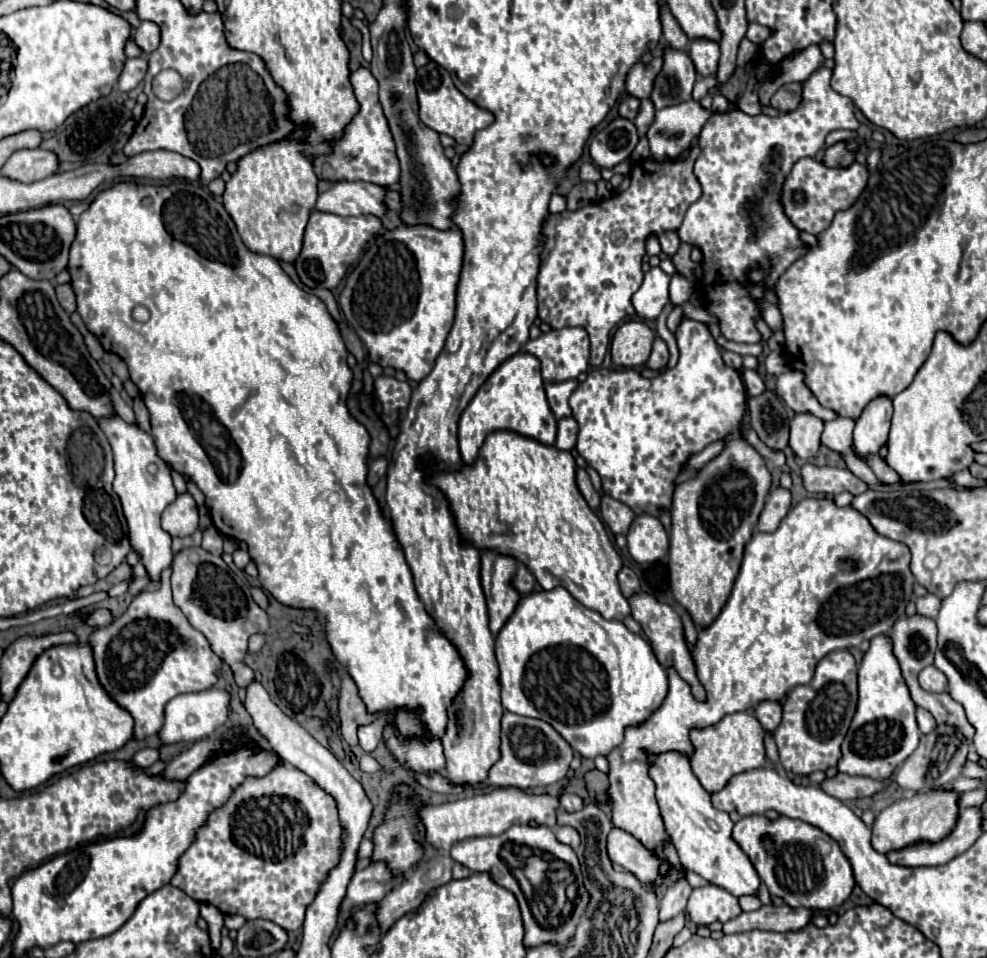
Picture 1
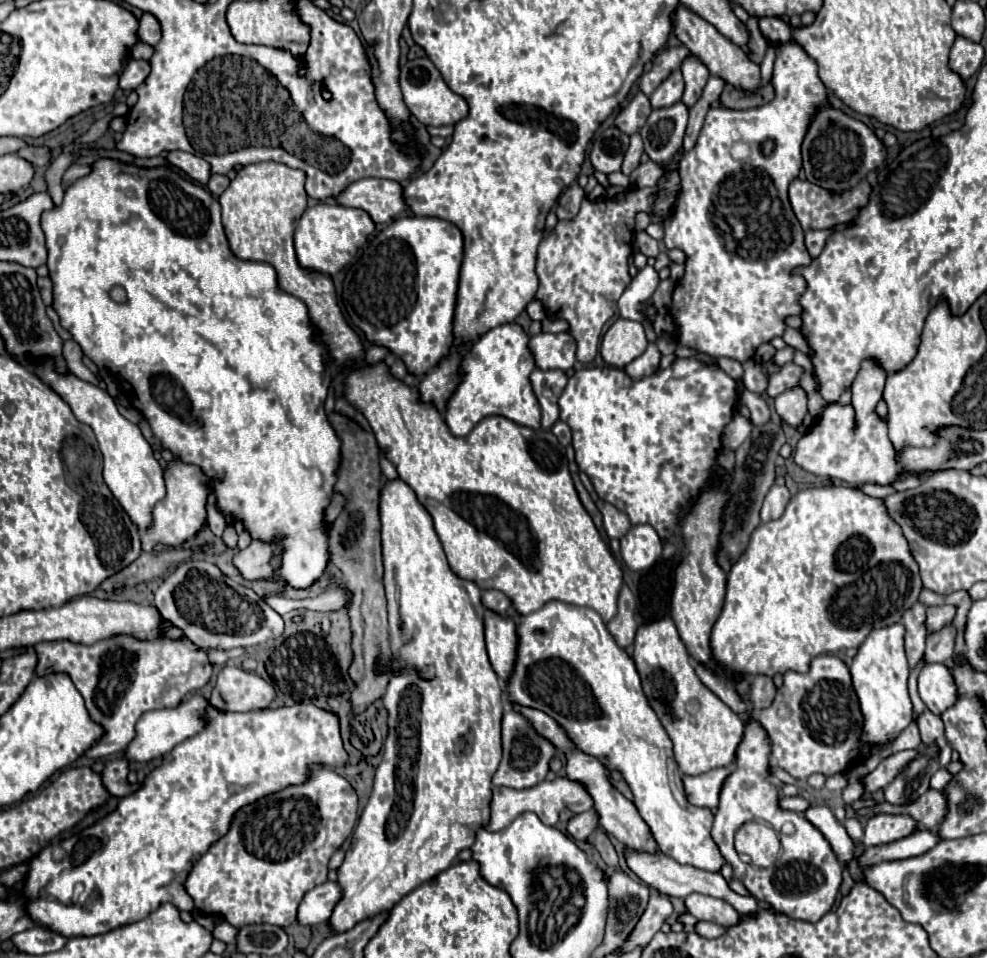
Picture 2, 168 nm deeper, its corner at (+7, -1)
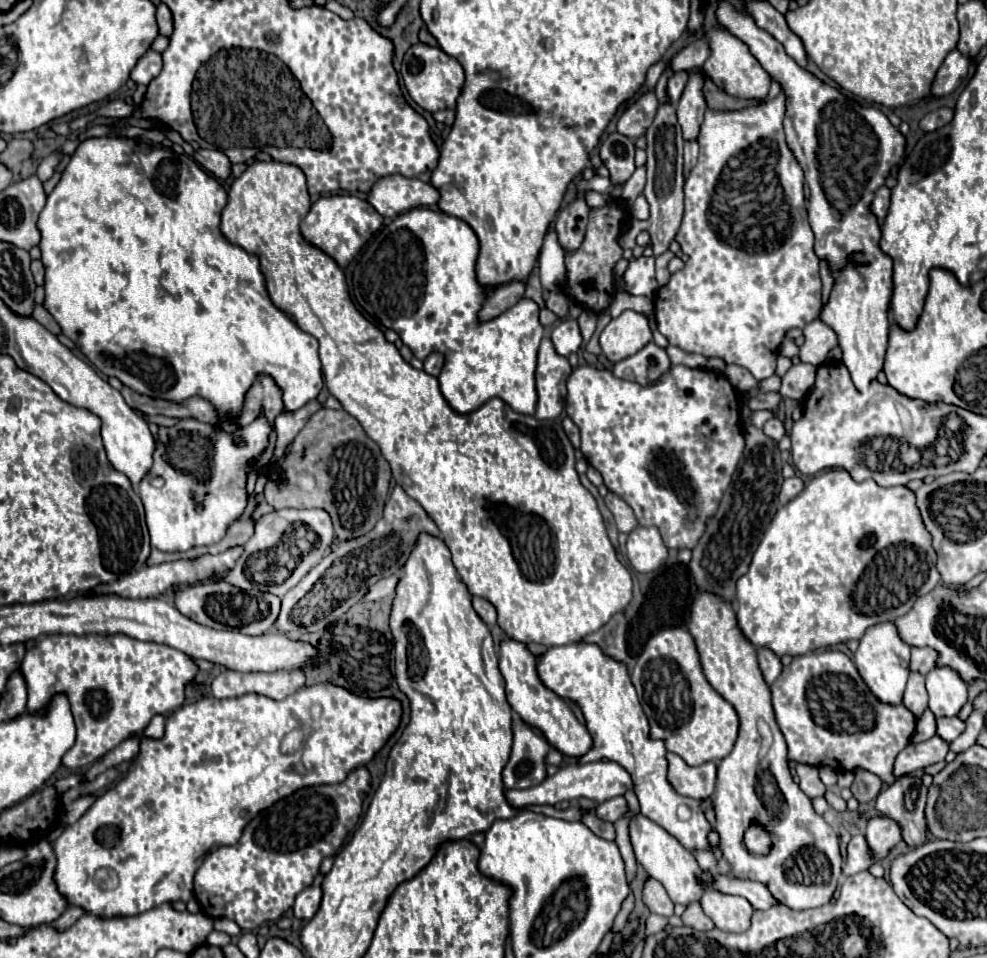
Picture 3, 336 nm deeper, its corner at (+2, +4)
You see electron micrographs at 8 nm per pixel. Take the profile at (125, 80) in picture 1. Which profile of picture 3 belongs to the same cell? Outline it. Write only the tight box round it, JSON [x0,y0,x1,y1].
[130,49,162,85]

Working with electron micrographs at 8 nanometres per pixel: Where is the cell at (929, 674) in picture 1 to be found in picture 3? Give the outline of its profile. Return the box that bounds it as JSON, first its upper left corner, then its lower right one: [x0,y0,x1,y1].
[926,667,968,717]

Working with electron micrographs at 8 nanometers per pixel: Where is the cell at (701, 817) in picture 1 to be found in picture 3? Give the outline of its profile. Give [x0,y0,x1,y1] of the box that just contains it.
[536,641,720,859]

